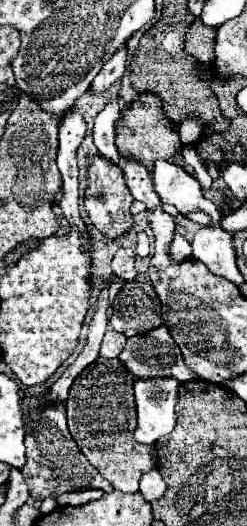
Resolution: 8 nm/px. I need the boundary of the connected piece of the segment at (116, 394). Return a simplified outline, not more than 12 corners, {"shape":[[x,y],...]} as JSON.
{"shape":[[99,357],[65,409],[73,441],[117,491],[157,467],[133,377]]}

